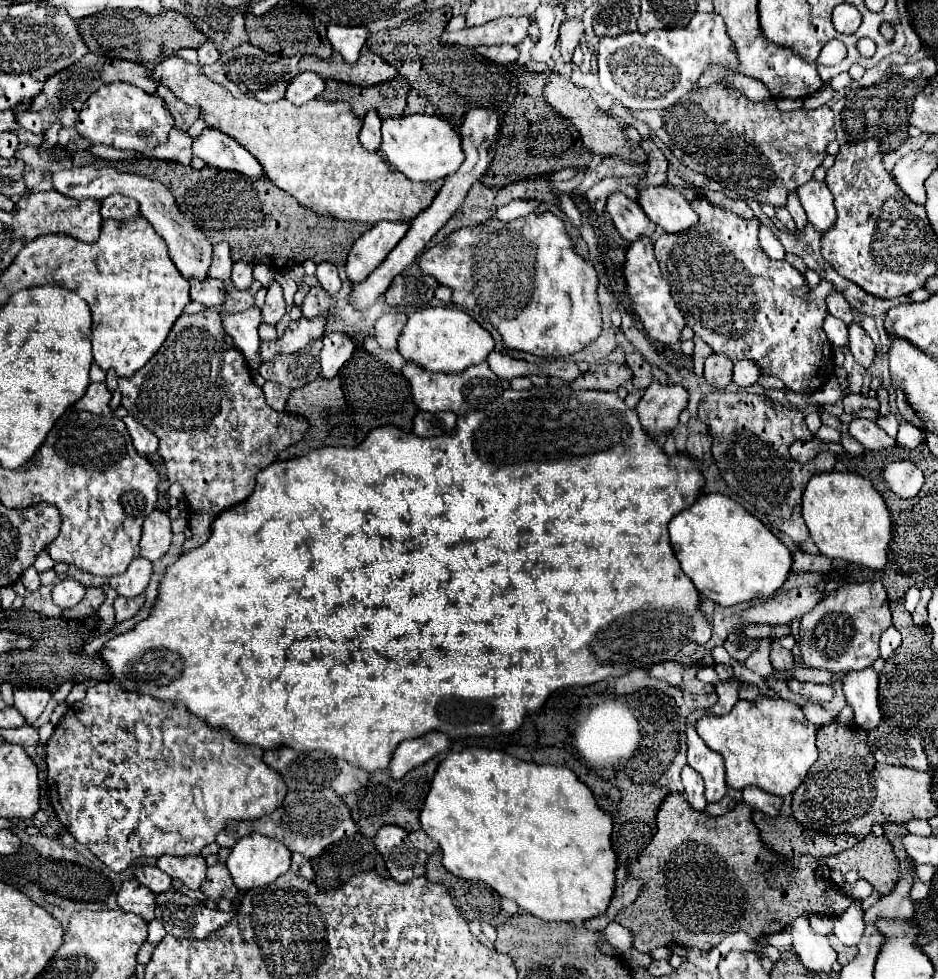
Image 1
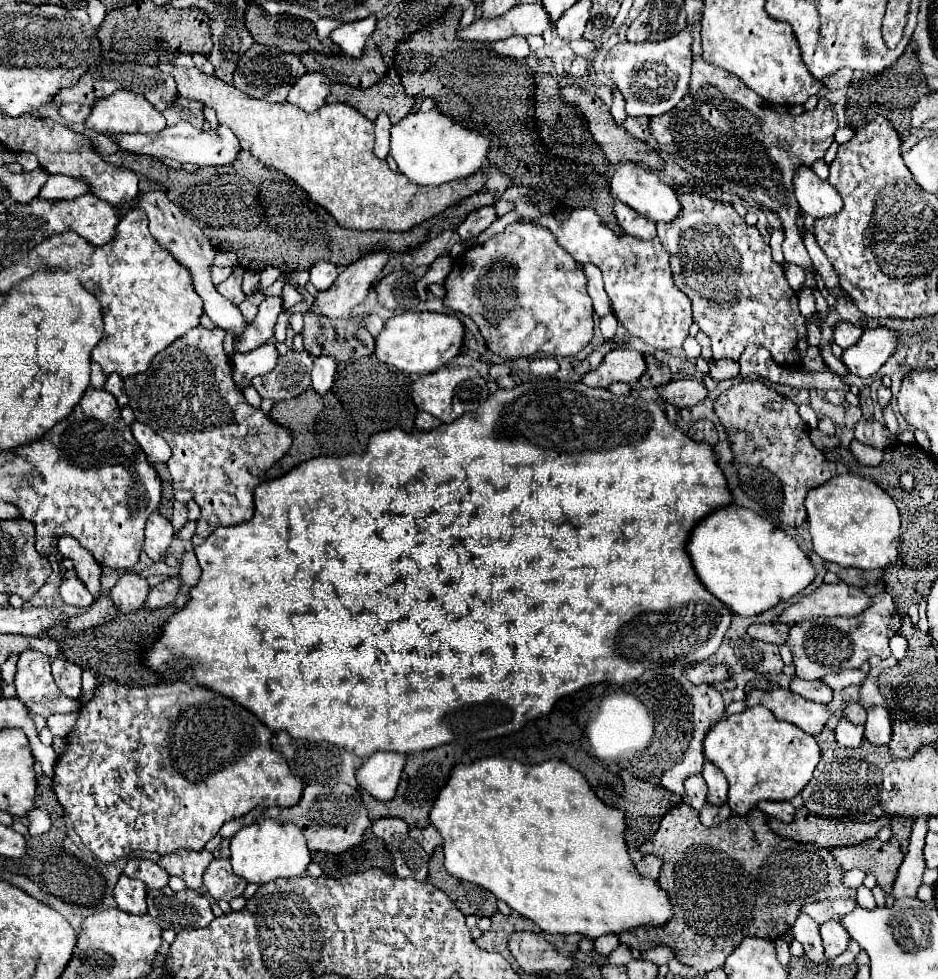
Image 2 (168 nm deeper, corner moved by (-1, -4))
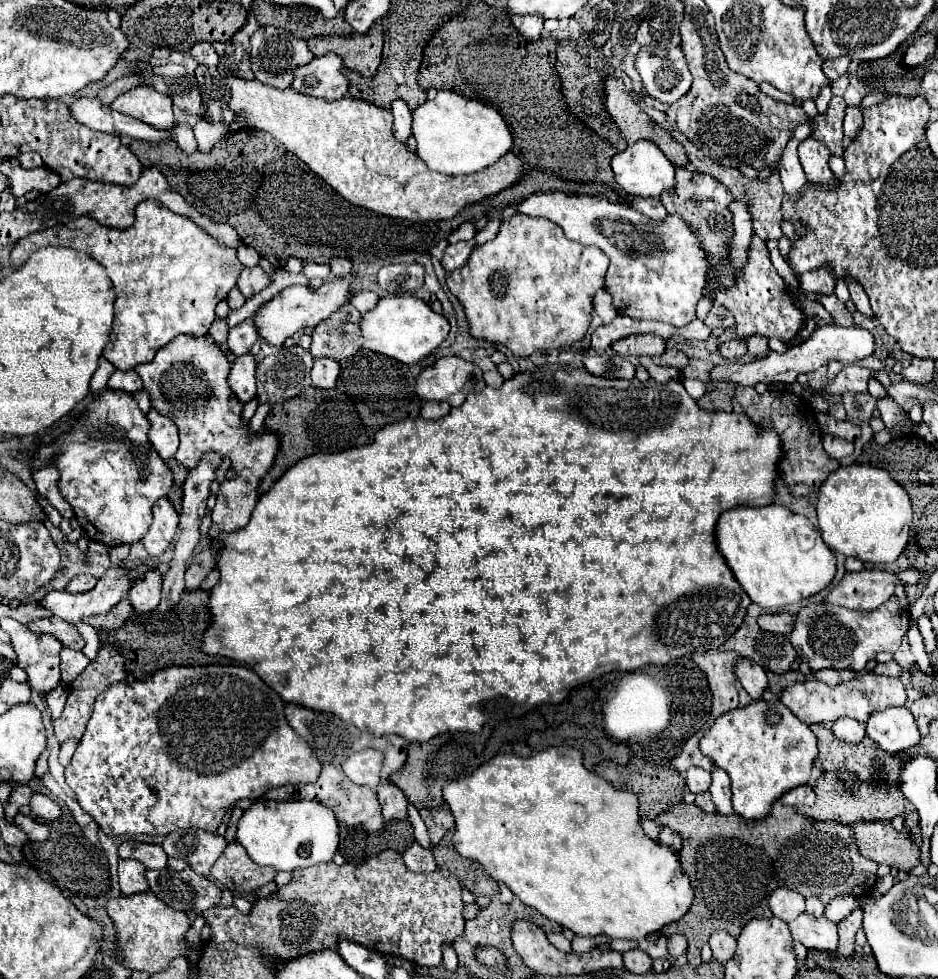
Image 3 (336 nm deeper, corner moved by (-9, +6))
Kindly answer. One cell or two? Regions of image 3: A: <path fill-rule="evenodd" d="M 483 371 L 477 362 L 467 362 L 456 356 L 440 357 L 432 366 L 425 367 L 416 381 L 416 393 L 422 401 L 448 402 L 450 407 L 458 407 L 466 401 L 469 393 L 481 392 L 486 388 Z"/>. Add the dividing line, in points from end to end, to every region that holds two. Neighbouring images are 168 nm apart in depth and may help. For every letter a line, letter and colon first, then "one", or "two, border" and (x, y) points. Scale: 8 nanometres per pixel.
A: one

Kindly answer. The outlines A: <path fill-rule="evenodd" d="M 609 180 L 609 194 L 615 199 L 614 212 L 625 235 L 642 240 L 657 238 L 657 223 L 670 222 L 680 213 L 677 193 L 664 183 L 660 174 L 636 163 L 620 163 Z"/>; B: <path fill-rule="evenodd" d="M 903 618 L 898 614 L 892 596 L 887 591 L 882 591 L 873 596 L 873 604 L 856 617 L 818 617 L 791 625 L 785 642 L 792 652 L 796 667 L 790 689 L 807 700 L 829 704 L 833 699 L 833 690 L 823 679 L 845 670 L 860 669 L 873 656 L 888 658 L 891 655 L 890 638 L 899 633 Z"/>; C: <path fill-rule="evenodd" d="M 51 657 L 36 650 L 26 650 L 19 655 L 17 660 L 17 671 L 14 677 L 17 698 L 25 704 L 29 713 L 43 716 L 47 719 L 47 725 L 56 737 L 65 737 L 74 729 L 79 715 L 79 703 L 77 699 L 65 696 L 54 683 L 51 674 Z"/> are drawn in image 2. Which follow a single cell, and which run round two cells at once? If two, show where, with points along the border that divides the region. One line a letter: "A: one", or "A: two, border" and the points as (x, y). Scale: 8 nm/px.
A: two, border (615, 200), (623, 201), (656, 223)
B: two, border (794, 675), (798, 675), (803, 679), (822, 680)
C: two, border (78, 711), (52, 714), (47, 719)

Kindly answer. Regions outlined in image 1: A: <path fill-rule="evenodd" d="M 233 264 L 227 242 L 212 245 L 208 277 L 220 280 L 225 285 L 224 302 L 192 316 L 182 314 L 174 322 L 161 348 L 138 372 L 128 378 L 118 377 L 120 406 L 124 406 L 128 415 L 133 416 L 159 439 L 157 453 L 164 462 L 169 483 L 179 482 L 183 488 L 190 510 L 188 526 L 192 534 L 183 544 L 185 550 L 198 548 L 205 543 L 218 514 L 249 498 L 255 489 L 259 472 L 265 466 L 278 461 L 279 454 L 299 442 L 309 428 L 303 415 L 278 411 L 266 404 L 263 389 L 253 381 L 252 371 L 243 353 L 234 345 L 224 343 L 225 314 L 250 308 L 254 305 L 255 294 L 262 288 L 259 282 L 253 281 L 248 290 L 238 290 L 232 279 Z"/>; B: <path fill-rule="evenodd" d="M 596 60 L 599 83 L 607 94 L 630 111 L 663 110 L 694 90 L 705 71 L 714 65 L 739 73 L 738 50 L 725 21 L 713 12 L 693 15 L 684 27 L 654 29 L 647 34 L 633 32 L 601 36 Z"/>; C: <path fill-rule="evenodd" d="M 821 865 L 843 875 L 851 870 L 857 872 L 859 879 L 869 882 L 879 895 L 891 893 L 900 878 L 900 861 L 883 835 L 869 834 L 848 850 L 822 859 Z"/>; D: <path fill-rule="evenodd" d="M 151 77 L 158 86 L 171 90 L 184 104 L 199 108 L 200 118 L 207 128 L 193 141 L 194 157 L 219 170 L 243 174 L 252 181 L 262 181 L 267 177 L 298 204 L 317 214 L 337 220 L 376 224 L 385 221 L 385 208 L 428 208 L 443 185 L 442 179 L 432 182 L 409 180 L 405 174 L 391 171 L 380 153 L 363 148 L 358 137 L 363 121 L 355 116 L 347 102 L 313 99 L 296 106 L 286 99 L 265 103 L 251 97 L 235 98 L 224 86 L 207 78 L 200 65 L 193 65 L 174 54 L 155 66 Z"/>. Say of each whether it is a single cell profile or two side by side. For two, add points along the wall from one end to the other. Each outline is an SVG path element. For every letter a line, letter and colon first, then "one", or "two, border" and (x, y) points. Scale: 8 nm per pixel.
A: one
B: one
C: one
D: two, border (207, 128), (219, 129), (235, 139), (256, 159), (266, 176)

